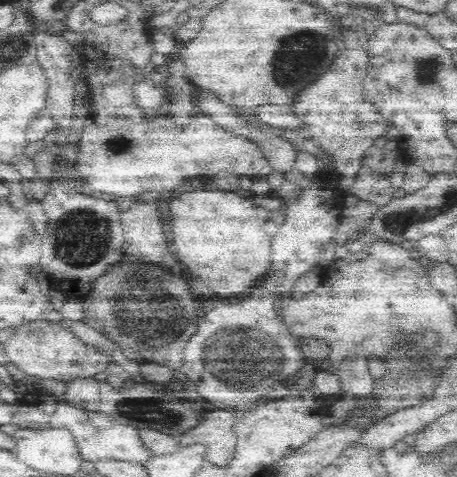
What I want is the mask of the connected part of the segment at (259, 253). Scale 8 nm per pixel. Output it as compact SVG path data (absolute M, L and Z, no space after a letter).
M186 192L166 202L170 218L170 252L192 274L200 276L206 286L210 282L228 280L230 288L252 288L258 278L270 270L270 240L276 227L269 226L267 219L256 216L257 208L250 198L230 192Z

